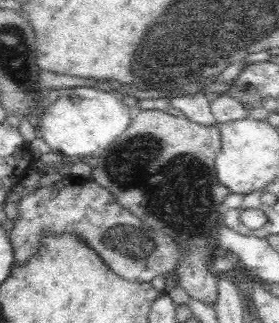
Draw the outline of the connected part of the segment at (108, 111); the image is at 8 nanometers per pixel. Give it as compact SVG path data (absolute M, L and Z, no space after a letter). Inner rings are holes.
M93 87L59 89L60 96L42 111L39 137L53 153L65 157L92 157L104 152L131 124L134 112L126 106L117 92Z

